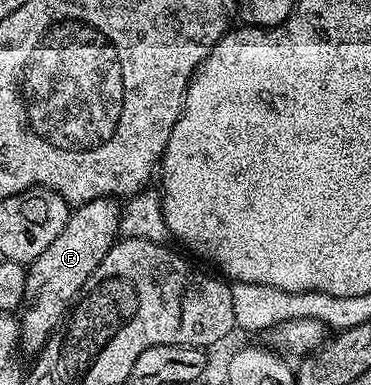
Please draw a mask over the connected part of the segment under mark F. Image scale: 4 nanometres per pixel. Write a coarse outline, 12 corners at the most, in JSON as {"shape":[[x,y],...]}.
{"shape":[[114,199],[80,204],[26,265],[22,351],[42,352],[120,239]]}

